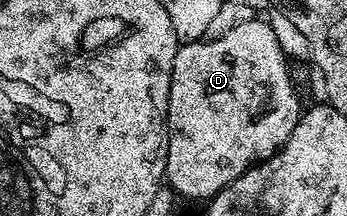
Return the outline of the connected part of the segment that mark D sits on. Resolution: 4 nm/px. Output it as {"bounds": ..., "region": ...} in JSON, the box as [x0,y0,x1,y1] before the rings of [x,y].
{"bounds":[166,20,302,199],"region":[[[264,20],[242,24],[221,38],[185,42],[177,49],[168,97],[166,182],[181,199],[213,198],[256,163],[265,162],[284,147],[302,113],[288,65],[289,59],[278,44],[278,36],[274,36]]]}

